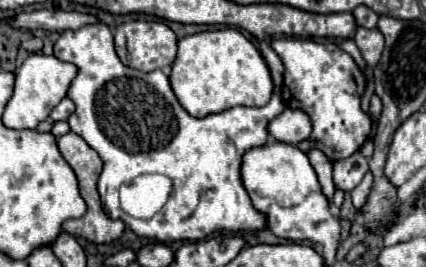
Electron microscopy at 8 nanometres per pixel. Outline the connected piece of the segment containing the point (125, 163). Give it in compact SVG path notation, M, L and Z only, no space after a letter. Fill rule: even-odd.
M92 23L76 31L74 29L64 31L60 39L54 43L54 57L78 67L78 75L74 77L68 89L68 97L76 105L76 111L68 117L68 125L70 125L70 131L80 135L100 155L104 163L102 173L98 177L98 193L106 213L112 219L124 221L140 237L158 239L162 243L190 241L190 239L198 241L210 235L212 231L220 231L220 229L226 229L226 231L262 229L266 225L264 215L252 207L250 197L242 187L238 167L240 167L242 155L248 149L266 143L268 139L266 125L276 115L280 115L286 107L282 103L280 93L274 93L270 103L264 107L230 107L206 117L192 117L178 105L178 99L170 87L166 73L134 71L118 59L114 51L112 31L104 23ZM144 173L166 175L174 185L174 191L170 193L166 205L152 219L136 219L126 211L122 211L120 207L120 195L118 195L120 185L132 183L138 175L144 175Z

